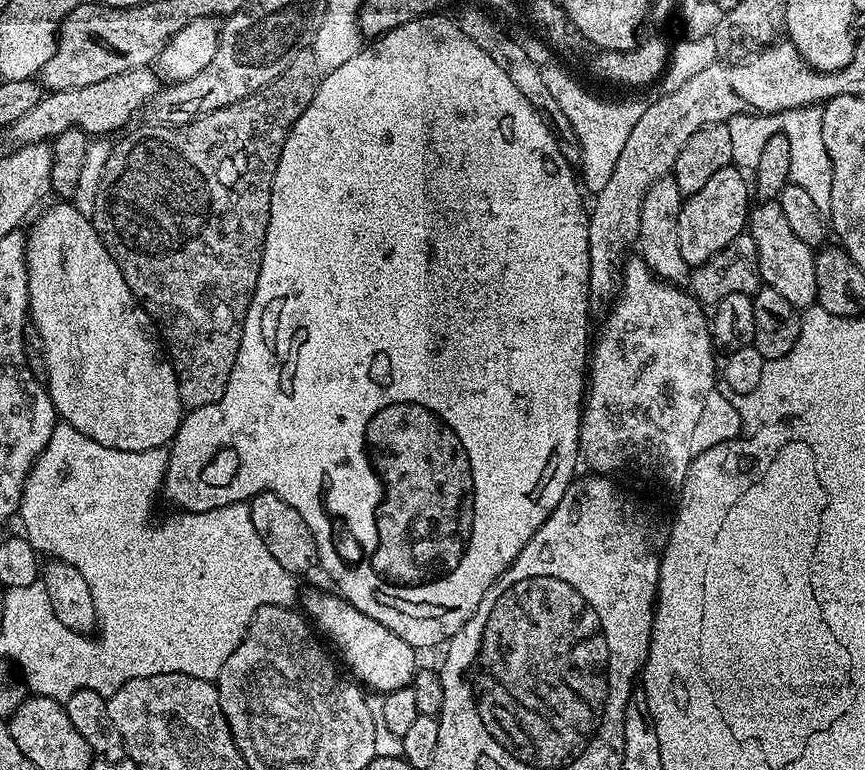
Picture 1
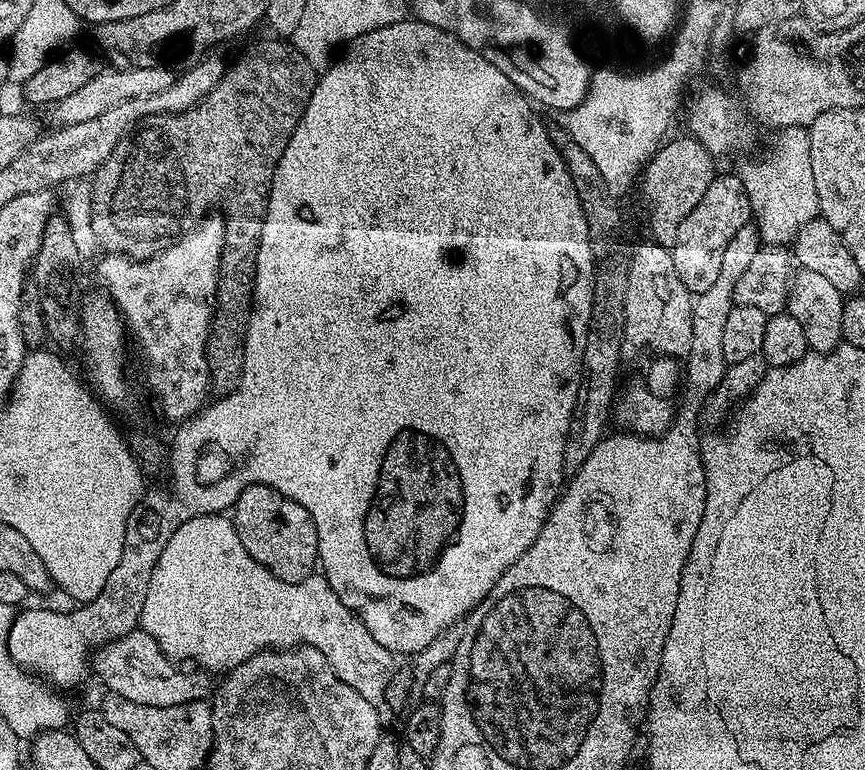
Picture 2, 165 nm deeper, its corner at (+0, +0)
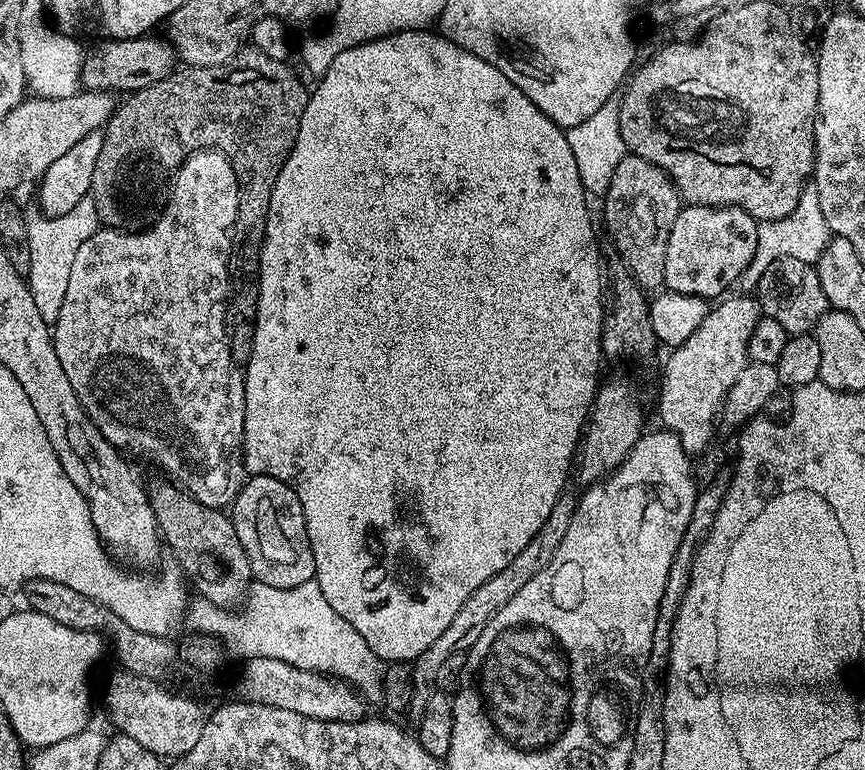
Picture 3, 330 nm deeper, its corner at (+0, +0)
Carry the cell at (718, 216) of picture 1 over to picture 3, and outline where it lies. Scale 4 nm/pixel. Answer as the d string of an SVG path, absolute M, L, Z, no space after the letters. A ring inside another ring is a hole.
M689 204L681 207L678 218L674 218L674 226L670 226L670 242L666 242L663 287L669 292L701 296L706 301L723 297L731 289L728 287L735 285L750 266L758 230L757 220L738 206L723 204L715 208Z

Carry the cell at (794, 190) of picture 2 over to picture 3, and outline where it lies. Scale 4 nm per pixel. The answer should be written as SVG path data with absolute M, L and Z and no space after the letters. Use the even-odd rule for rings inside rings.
M814 184L805 185L803 191L800 192L798 204L790 214L782 219L759 223L754 258L751 259L750 266L743 271L739 278L739 289L744 292L755 291L762 272L776 260L790 259L815 263L831 237L829 224L823 217L819 205L817 188Z

